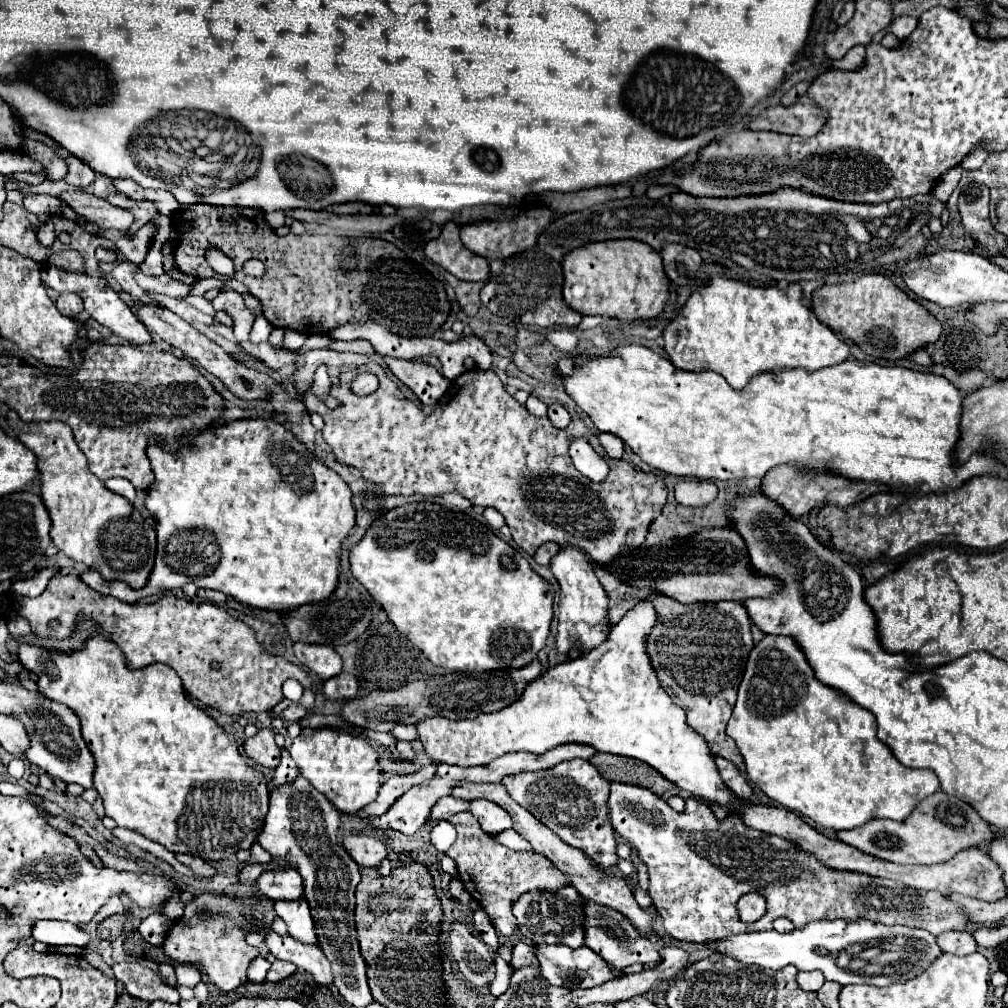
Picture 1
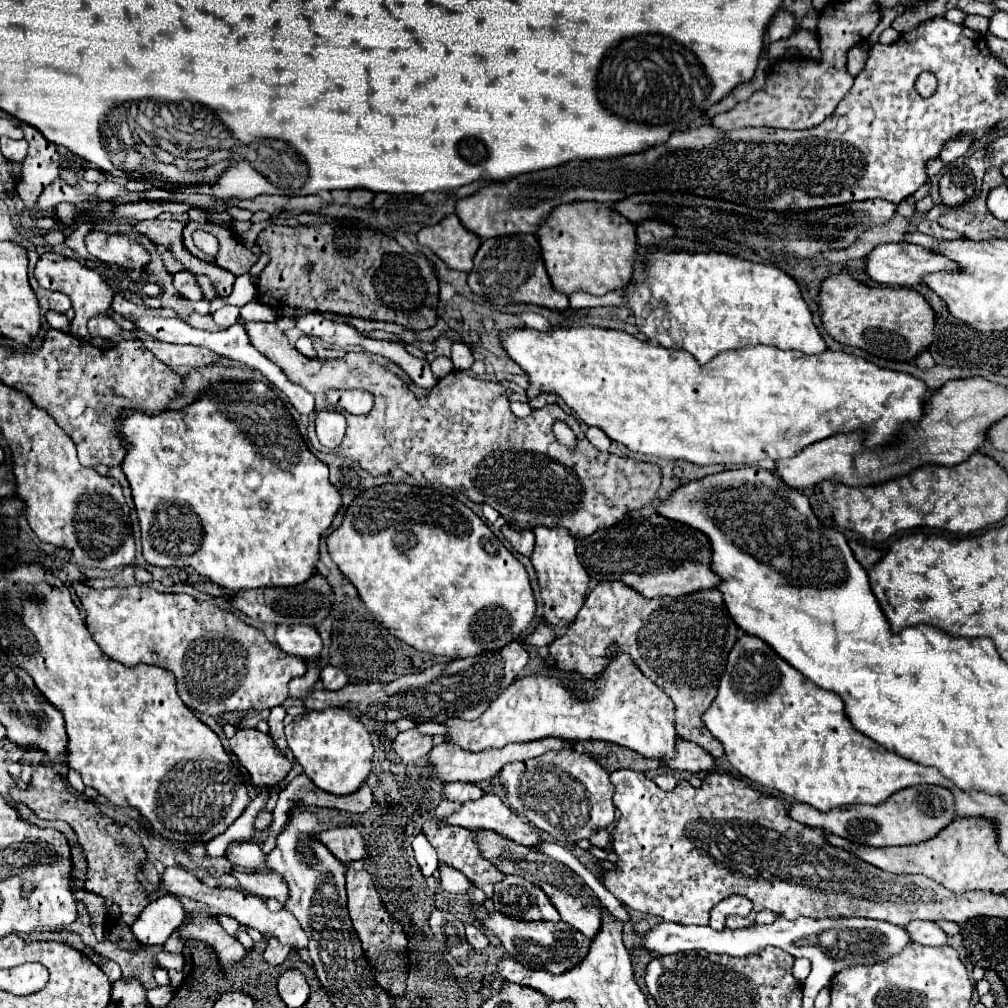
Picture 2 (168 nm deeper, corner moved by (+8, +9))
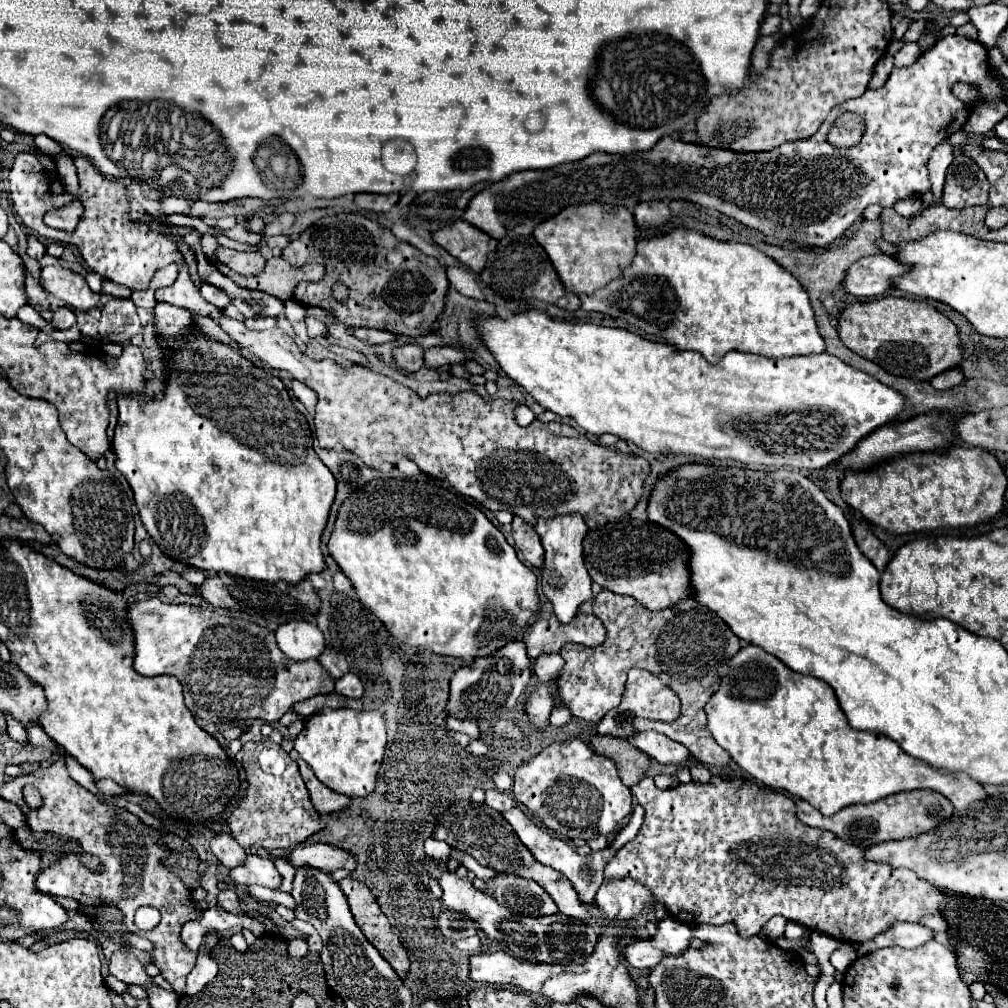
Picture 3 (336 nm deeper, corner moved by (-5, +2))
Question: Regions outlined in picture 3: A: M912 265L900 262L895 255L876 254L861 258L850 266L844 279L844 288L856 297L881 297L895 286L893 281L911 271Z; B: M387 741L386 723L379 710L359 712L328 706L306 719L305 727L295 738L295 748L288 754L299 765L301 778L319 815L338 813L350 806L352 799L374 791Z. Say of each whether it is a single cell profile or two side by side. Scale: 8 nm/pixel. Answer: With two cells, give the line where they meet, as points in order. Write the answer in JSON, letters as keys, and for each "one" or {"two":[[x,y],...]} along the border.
{"A":"one","B":{"two":[[293,749],[322,783],[351,799]]}}

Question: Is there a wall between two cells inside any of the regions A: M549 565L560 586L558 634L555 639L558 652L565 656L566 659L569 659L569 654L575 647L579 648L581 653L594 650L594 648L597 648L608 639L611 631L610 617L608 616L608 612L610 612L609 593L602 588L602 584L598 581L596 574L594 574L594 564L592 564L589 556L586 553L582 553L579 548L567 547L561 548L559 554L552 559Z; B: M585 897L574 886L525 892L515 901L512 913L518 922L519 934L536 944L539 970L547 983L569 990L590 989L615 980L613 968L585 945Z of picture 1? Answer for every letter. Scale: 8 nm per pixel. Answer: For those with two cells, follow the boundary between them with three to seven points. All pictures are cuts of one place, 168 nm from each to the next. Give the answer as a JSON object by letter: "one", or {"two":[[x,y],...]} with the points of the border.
{"A":"one","B":{"two":[[536,944],[541,940],[548,944],[565,943],[572,948],[584,945]]}}

